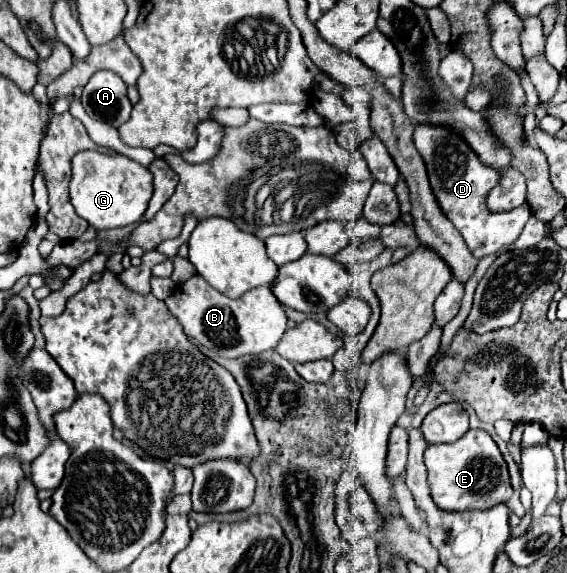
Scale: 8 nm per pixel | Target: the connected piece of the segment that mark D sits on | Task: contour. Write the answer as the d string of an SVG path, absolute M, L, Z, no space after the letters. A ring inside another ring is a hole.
M416 126L414 144L426 162L430 188L436 196L438 206L442 208L444 216L454 224L454 228L462 234L466 246L476 258L494 254L520 236L526 220L530 218L530 210L514 208L510 212L490 212L490 208L486 206L486 196L496 186L500 174L484 166L476 158L476 154L472 154L472 150L464 146L464 140L458 134L452 134L450 130L444 130L440 126Z

